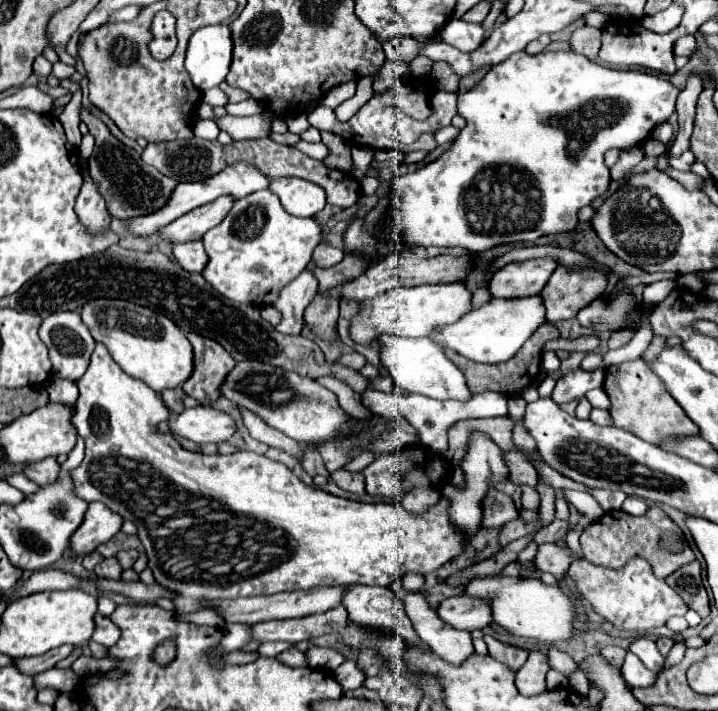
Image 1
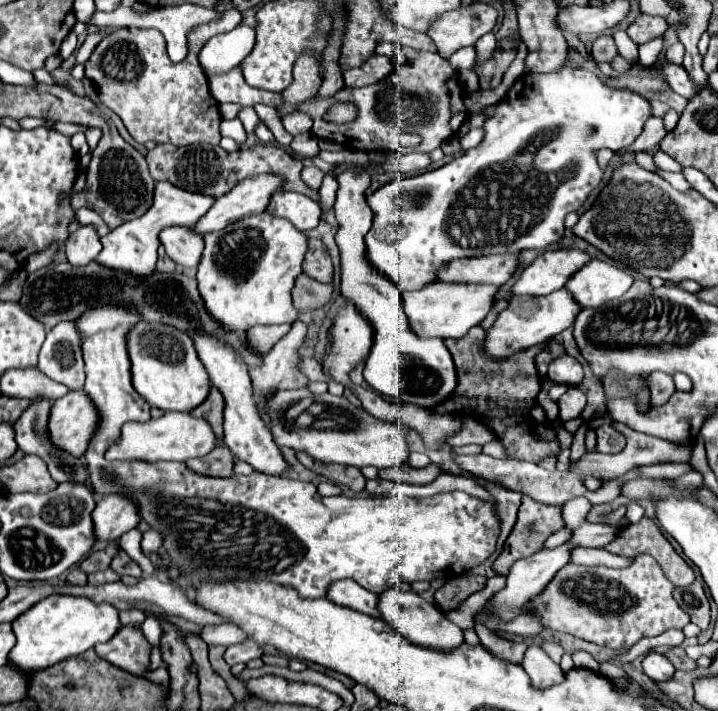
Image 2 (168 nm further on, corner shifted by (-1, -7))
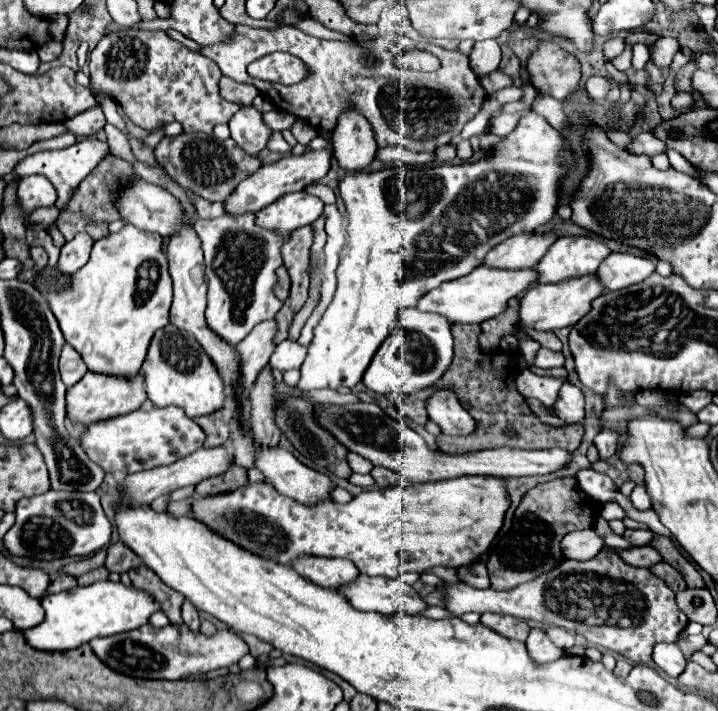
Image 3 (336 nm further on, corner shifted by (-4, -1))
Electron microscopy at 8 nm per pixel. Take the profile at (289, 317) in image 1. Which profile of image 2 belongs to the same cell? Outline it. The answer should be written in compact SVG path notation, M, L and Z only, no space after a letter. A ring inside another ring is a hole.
M295 320L291 330L269 350L263 366L249 370L257 402L263 406L263 398L281 388L303 388L309 386L309 378L301 372L299 346L305 342L307 324Z

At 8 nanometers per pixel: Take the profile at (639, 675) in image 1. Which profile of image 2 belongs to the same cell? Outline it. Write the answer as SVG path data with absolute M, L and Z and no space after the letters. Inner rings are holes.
M603 662L603 664L601 664L601 674L609 676L609 678L625 678L625 680L633 682L631 676L629 676L623 668L619 668L619 666L615 666L615 664L609 664L609 662Z

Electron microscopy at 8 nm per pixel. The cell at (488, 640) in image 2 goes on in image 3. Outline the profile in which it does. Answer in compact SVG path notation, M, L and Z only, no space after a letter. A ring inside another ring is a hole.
M482 614L480 620L484 626L492 628L494 632L512 638L512 640L520 640L524 642L528 638L530 626L526 624L526 620L520 620L516 616L504 616L504 614Z

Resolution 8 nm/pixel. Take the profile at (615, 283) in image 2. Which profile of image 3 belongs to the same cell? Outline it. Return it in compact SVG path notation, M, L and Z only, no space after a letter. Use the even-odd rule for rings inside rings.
M612 252L598 268L598 278L608 290L628 288L646 280L656 272L654 262L648 256L636 256L628 252Z

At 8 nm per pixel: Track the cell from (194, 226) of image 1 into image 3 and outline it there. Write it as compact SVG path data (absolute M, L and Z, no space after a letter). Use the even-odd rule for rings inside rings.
M326 144L320 150L308 150L300 156L284 156L274 164L262 166L256 174L248 176L244 182L238 184L238 188L226 200L226 210L228 210L228 214L258 212L266 204L272 204L276 198L280 198L288 192L294 192L294 190L304 190L308 184L314 184L320 178L324 178L330 170L330 162L332 162L332 146Z

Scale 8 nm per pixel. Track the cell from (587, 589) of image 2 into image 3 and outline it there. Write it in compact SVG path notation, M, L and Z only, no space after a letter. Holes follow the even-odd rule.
M602 548L594 558L584 562L564 560L548 574L520 584L514 590L476 590L468 584L456 582L446 586L442 594L444 610L452 616L462 616L466 612L496 612L536 620L546 626L560 626L570 632L574 630L588 642L614 650L636 664L648 664L658 642L678 642L680 632L688 626L688 618L676 606L674 592L666 582L654 576L650 568L626 564L612 548Z

